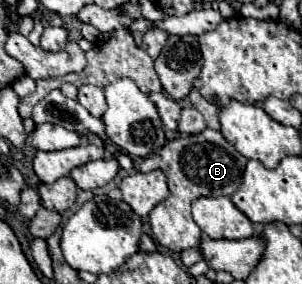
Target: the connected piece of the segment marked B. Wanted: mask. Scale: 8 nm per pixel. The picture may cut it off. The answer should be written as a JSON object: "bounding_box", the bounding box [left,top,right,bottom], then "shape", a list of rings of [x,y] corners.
{"bounding_box":[141,128,247,252],"shape":[[[207,128],[205,132],[199,132],[199,134],[193,134],[193,136],[179,136],[171,142],[167,142],[157,154],[145,158],[141,162],[141,172],[149,172],[149,170],[163,170],[165,176],[167,176],[167,184],[169,184],[169,190],[171,190],[171,196],[167,200],[163,200],[161,204],[157,204],[151,214],[149,214],[149,224],[151,224],[151,232],[155,236],[155,240],[169,248],[171,252],[183,252],[187,248],[197,248],[199,242],[201,242],[201,228],[193,222],[193,216],[191,216],[191,202],[201,198],[201,196],[231,196],[239,190],[241,182],[243,182],[243,170],[245,170],[245,164],[247,164],[247,158],[243,154],[239,154],[235,150],[233,144],[229,144],[225,140],[225,136],[217,130],[211,130]]]}

